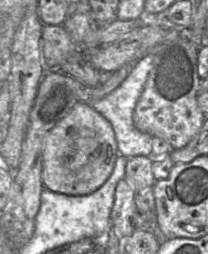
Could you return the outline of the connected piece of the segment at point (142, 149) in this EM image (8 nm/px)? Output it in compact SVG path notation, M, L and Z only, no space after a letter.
M147 54L132 65L127 78L114 91L102 99L85 102L111 123L117 141L118 153L127 159L133 156L152 156L153 136L138 130L133 121L136 104L144 90L152 65L153 55Z

